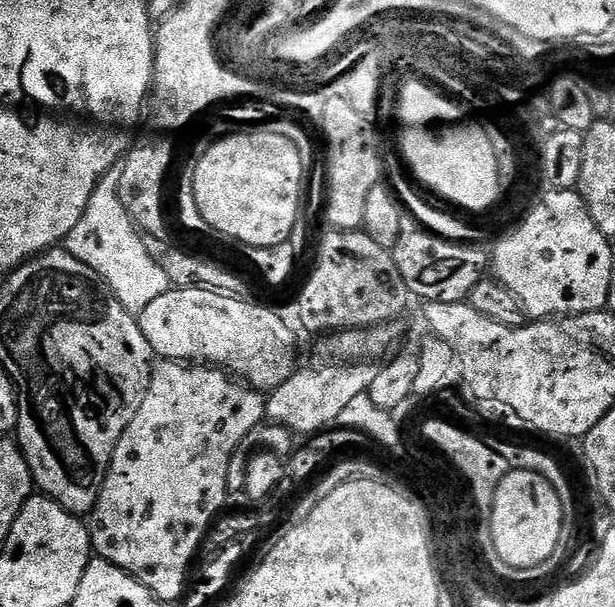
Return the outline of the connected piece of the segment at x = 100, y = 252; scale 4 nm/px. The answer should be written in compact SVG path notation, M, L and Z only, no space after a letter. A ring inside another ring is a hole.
M114 175L102 181L86 217L73 233L68 249L109 283L110 290L130 313L142 315L148 307L152 307L152 303L156 303L156 299L160 299L160 295L164 295L164 291L170 289L171 283L160 264L145 250L143 234L131 221L120 199L118 183L119 178Z

